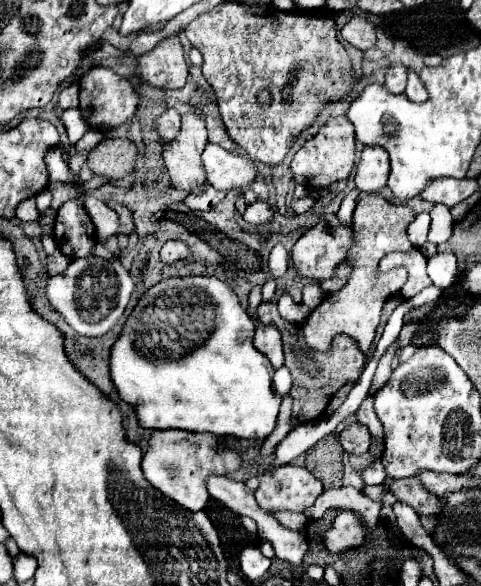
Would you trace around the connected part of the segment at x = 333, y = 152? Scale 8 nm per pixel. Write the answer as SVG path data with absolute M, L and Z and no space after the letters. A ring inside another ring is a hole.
M346 116L330 118L320 132L300 148L292 160L294 180L310 188L326 188L338 180L346 180L354 166L354 128Z

